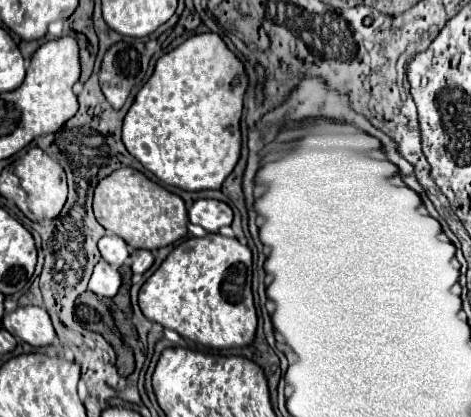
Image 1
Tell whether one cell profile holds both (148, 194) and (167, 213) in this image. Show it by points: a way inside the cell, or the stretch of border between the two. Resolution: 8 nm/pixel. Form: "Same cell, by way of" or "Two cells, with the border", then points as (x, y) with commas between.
Same cell, by way of (154, 191)

